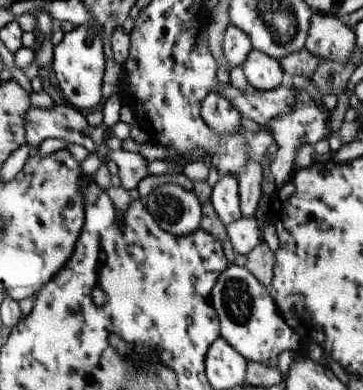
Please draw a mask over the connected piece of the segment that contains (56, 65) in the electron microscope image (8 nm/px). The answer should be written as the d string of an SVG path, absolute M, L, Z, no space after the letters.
M90 23L75 25L62 40L50 49L50 69L55 72L61 91L76 107L91 109L101 103L103 97L103 73L105 73L106 57L103 43L99 35L93 31Z

